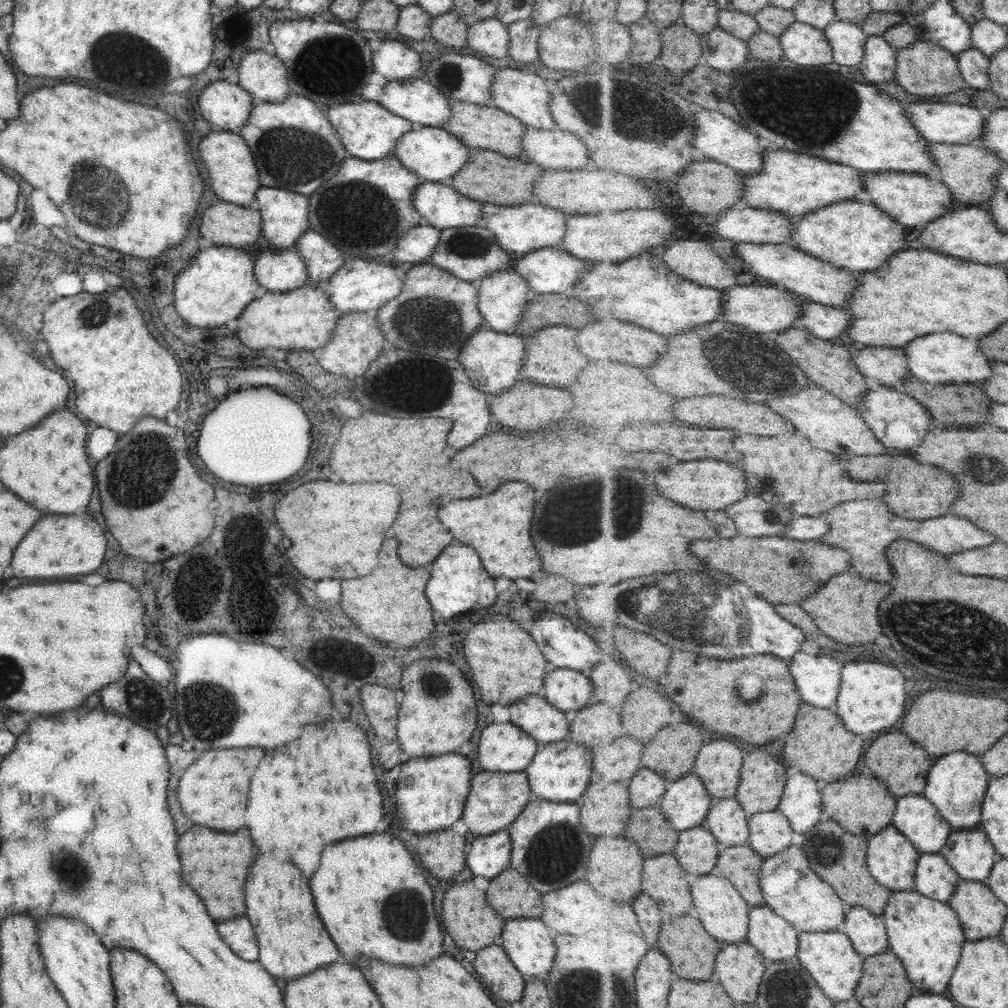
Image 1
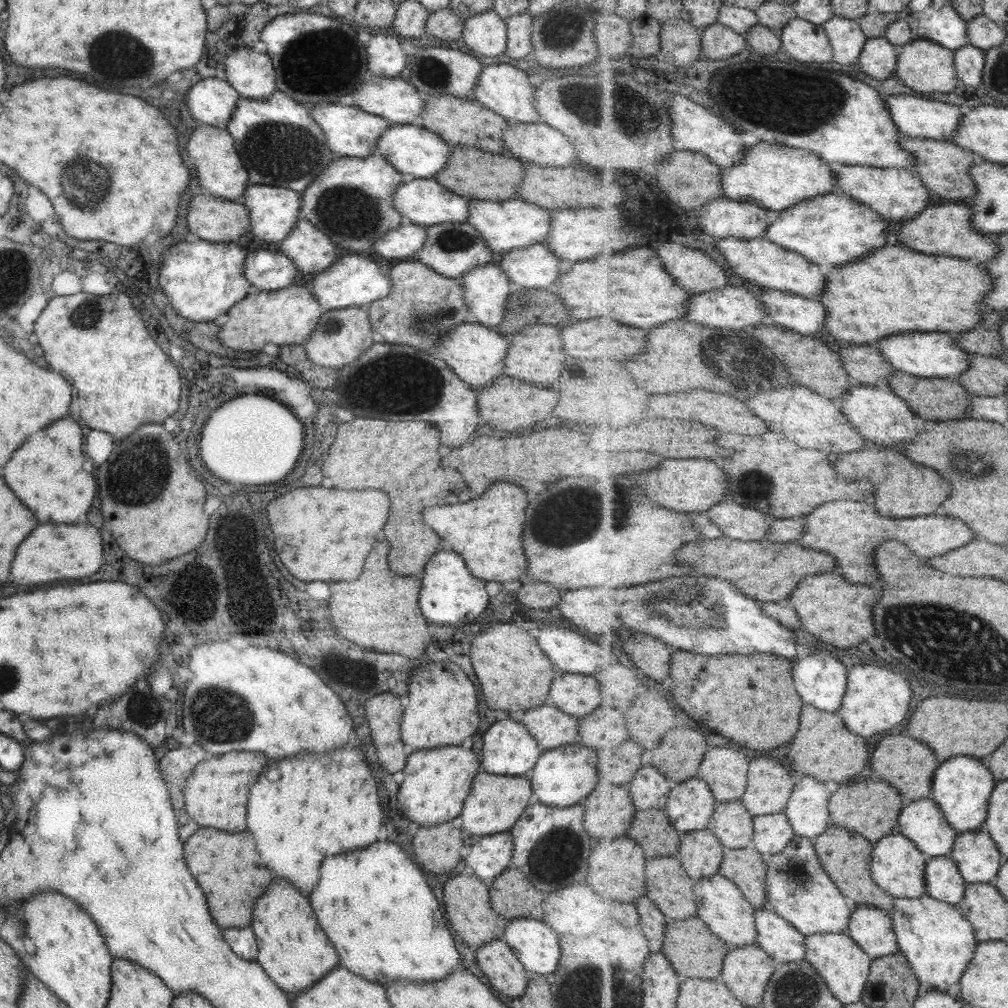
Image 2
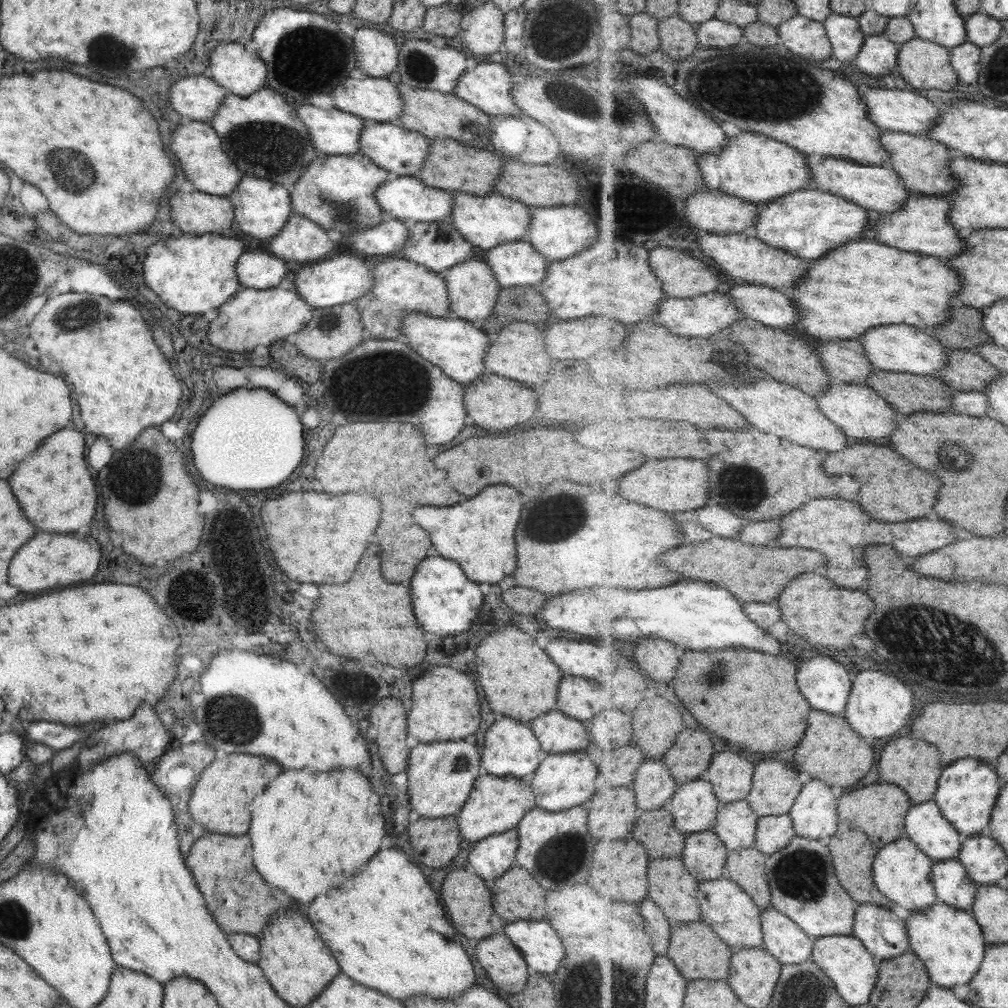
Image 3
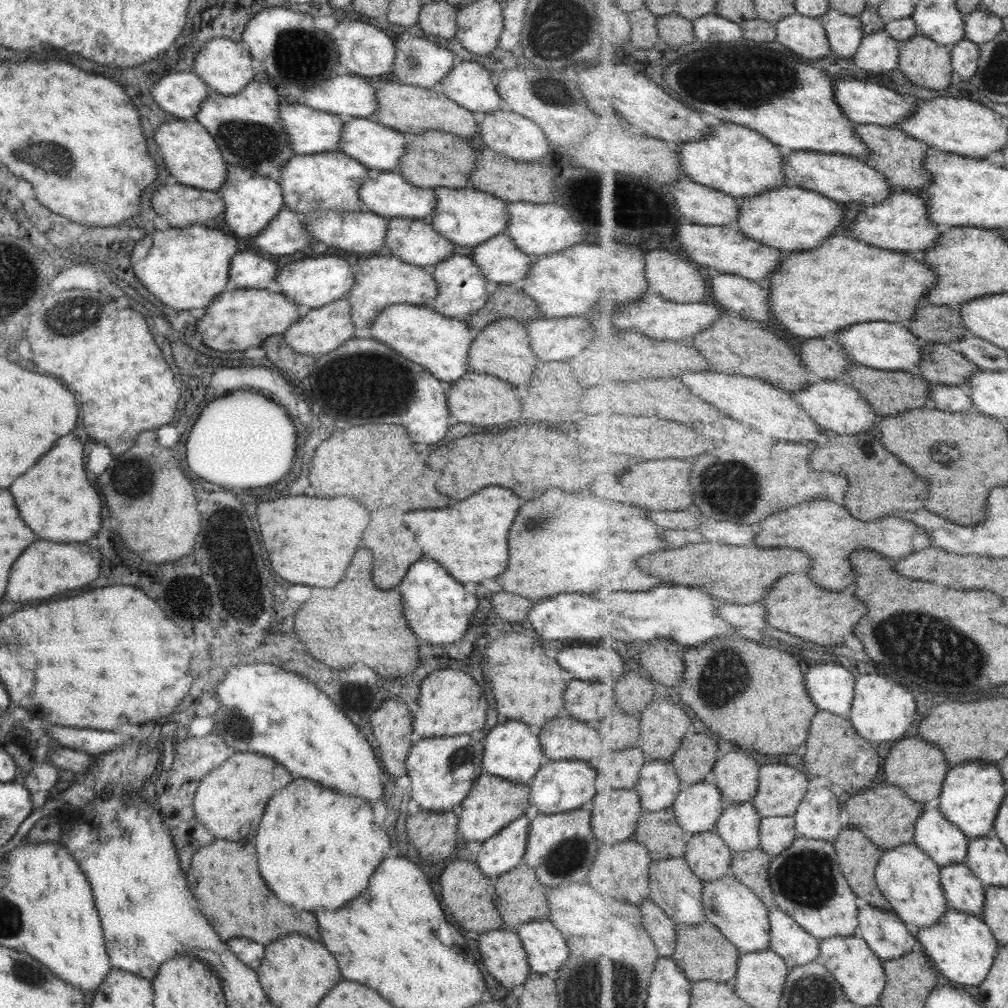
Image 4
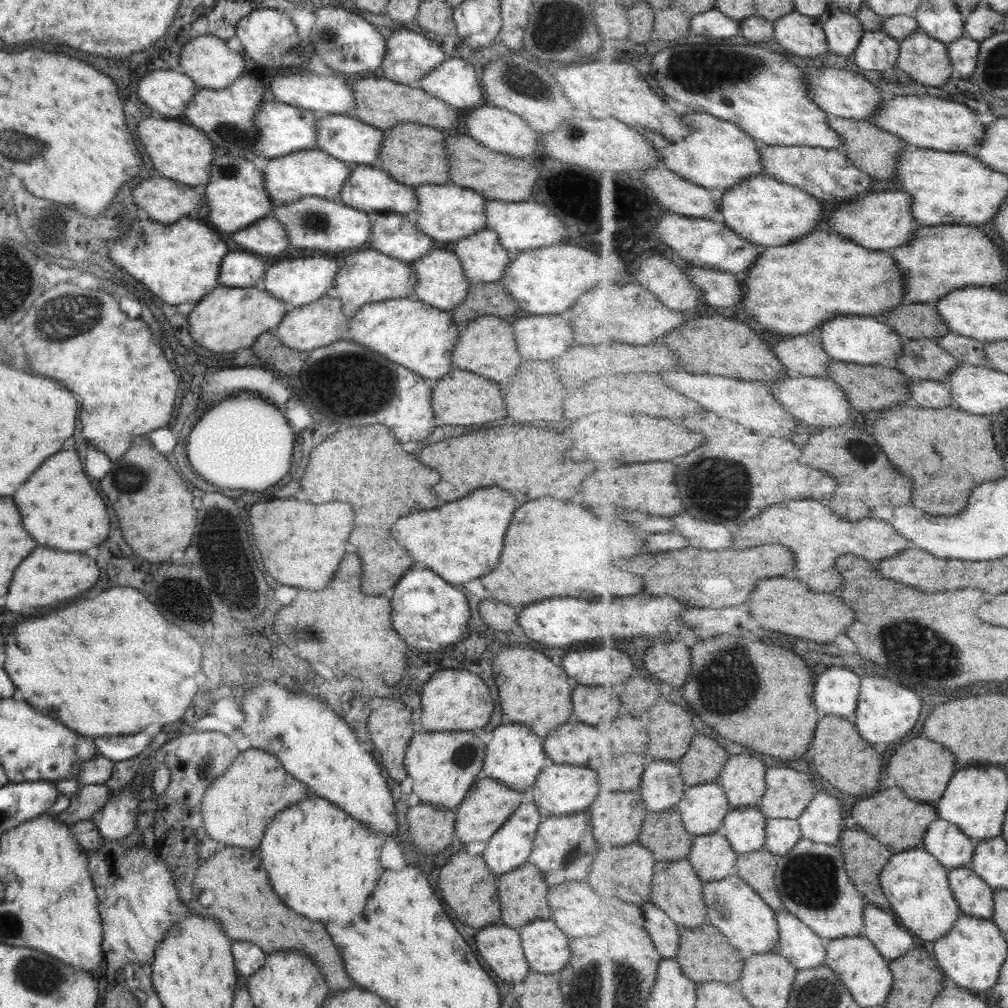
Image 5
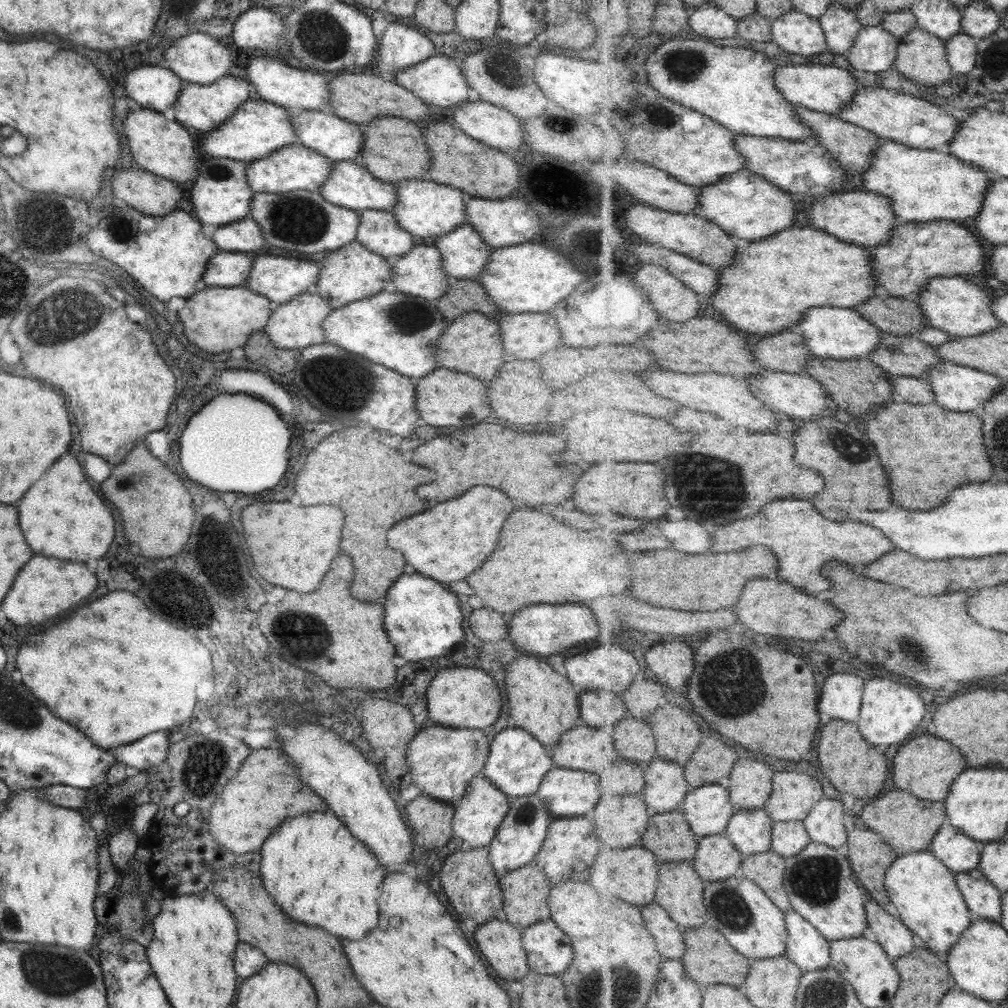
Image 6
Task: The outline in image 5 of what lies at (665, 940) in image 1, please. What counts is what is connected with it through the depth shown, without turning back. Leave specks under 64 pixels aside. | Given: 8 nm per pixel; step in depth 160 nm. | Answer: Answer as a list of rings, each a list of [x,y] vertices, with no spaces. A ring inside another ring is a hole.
[[[709,921],[698,927],[691,927],[685,930],[681,928],[681,944],[679,954],[676,960],[680,962],[684,973],[698,983],[709,981],[719,981],[731,984],[735,980],[740,980],[744,974],[746,960],[739,953],[728,938],[720,931],[718,927],[712,925]]]

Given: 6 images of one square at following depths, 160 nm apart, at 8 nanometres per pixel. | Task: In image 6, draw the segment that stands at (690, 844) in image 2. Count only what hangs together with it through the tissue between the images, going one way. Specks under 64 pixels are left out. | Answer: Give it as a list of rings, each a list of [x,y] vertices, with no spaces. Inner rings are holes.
[[[725,834],[699,837],[693,863],[705,882],[717,882],[740,875],[743,854]]]

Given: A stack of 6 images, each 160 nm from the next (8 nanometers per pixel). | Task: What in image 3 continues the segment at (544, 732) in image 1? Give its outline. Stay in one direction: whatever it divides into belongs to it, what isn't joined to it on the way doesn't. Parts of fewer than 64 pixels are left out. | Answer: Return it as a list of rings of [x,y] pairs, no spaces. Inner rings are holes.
[[[547,711],[528,723],[543,752],[585,750],[589,744],[583,726],[559,712]]]

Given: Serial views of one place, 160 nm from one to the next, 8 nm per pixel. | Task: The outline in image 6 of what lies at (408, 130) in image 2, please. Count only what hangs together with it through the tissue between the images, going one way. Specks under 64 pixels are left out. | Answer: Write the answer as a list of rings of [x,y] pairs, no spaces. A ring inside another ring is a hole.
[[[326,110],[295,111],[290,119],[299,144],[314,150],[317,154],[332,162],[358,160],[362,140],[364,140],[361,136],[362,129],[360,125],[349,123]]]

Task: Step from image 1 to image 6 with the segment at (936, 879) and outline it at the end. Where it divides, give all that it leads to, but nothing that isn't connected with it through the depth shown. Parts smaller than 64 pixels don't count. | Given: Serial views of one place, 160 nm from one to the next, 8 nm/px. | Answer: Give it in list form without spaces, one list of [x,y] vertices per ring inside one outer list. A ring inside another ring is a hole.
[[[980,869],[956,873],[957,885],[975,918],[999,922],[1003,916],[1003,892]]]

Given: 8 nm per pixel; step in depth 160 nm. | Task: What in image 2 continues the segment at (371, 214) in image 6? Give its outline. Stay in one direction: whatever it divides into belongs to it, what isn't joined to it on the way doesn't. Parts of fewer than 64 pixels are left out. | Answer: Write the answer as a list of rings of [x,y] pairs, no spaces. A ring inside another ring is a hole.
[[[446,222],[426,227],[426,239],[414,260],[445,278],[458,280],[466,272],[491,263],[491,250],[467,222]]]

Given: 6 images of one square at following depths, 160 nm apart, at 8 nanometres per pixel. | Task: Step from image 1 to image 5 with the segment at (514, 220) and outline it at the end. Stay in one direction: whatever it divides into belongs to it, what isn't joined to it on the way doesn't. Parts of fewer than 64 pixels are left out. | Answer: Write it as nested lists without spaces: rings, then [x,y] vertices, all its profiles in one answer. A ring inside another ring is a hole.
[[[451,182],[445,184],[421,184],[413,188],[417,208],[408,216],[415,226],[429,238],[439,242],[457,242],[474,232],[486,228],[485,199],[473,190],[461,188]]]

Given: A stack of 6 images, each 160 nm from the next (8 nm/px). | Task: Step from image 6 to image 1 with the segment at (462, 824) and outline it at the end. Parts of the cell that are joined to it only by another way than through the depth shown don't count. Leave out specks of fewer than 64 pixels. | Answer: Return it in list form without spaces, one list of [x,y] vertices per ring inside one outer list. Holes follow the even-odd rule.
[[[479,771],[471,780],[471,790],[462,812],[461,819],[467,831],[475,835],[489,835],[507,829],[529,800],[528,780],[524,771],[521,772],[493,772]],[[481,784],[481,786],[479,786]],[[473,794],[473,796],[471,796]]]

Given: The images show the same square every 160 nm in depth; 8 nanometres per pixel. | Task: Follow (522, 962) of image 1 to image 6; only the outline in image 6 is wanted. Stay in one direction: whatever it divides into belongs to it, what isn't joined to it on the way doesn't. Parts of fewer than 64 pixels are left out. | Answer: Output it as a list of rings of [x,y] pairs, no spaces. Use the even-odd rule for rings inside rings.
[[[537,922],[521,930],[527,966],[537,974],[561,974],[571,962],[571,942],[553,922]]]

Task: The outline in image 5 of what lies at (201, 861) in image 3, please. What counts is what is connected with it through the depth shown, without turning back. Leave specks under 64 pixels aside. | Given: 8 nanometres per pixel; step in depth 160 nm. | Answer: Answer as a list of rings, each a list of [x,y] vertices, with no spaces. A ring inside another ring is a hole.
[[[219,845],[219,850],[200,864],[194,875],[192,898],[186,902],[188,910],[201,916],[215,916],[215,920],[221,924],[229,940],[251,942],[267,955],[281,949],[293,949],[306,954],[310,961],[316,964],[318,970],[321,970],[325,976],[329,992],[339,992],[351,986],[351,980],[343,972],[341,958],[335,946],[331,944],[323,924],[307,920],[303,926],[303,920],[299,918],[299,928],[297,928],[295,912],[285,908],[281,900],[273,894],[273,890],[269,888],[267,874],[261,868],[261,862],[253,854],[253,850]],[[209,896],[217,900],[207,900]]]

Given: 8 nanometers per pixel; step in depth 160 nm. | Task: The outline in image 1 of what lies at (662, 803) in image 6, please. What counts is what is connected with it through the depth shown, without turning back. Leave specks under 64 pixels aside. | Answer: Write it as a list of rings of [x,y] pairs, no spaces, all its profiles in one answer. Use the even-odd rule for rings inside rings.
[[[641,768],[628,788],[631,790],[630,798],[633,808],[640,809],[645,806],[653,806],[653,804],[661,804],[669,784],[660,773]]]

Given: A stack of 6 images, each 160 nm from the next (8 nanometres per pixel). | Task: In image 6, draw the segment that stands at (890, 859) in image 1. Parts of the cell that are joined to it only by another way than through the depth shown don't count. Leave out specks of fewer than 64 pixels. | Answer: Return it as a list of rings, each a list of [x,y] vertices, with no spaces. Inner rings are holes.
[[[930,850],[899,855],[884,883],[904,923],[917,933],[921,945],[935,953],[948,954],[975,918],[957,885],[956,873]]]

